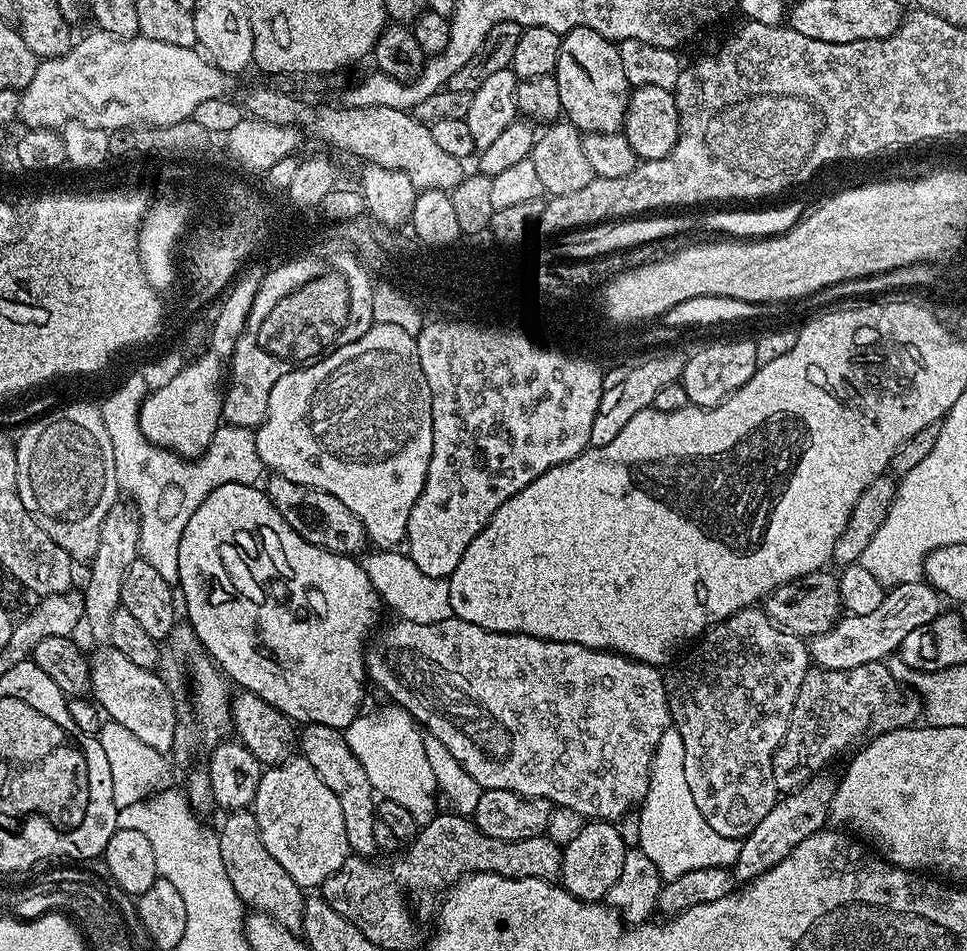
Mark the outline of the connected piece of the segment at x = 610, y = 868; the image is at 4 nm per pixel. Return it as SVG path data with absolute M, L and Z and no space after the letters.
M588 820L582 830L578 830L577 836L570 843L563 845L558 880L574 898L603 901L610 886L618 882L618 874L622 874L622 861L626 859L629 845L624 844L616 828L619 827L607 820Z

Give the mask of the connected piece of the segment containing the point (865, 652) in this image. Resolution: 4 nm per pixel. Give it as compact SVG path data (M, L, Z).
M926 582L895 585L885 595L878 610L873 610L871 614L845 615L837 620L834 627L826 630L826 634L811 637L811 663L818 668L850 670L854 666L866 666L870 662L887 661L899 649L906 634L918 630L918 626L926 626L941 615L940 603L940 593Z

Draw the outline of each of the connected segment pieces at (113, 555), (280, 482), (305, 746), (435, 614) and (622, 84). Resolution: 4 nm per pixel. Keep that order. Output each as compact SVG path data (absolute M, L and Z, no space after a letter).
M117 502L110 514L106 514L102 534L98 534L98 550L94 550L90 561L92 569L88 572L88 585L82 588L84 613L71 634L71 639L82 650L99 650L109 643L110 618L114 618L114 610L121 607L120 595L122 582L126 582L126 570L134 566L140 554L140 517L135 507L125 504Z
M275 474L269 475L267 480L266 491L270 502L276 507L278 514L282 514L282 518L286 518L286 522L290 522L290 526L298 534L302 534L302 538L306 538L306 542L322 550L353 558L359 557L359 552L364 547L369 547L370 541L364 523L349 508L342 506L342 502L338 502L334 494L302 486L302 482L290 482L290 478L282 478Z
M305 724L298 732L298 748L303 759L318 770L318 778L330 786L334 798L342 805L342 823L346 826L346 842L355 855L372 858L378 849L374 840L377 797L370 786L370 778L366 778L366 770L362 770L362 762L354 758L354 750L344 741L341 729L331 728L325 724Z
M382 550L373 553L363 559L364 569L381 601L387 607L389 605L396 612L395 615L419 625L433 625L452 616L450 588L446 578L431 578L424 574L403 551Z
M575 28L563 33L554 75L561 94L560 110L567 123L584 134L620 132L623 129L630 85L626 70L622 70L619 47L613 41L589 28Z

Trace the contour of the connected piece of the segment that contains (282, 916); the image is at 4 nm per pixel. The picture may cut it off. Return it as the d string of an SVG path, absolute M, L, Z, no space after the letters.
M255 811L230 812L223 818L224 825L218 828L218 835L222 866L226 866L226 878L230 878L230 886L234 886L238 898L249 909L267 912L283 928L299 933L306 899L305 889L299 888L294 878L290 878L290 874L286 874L282 866L278 866L274 854L266 850L266 842L262 842L258 830Z

